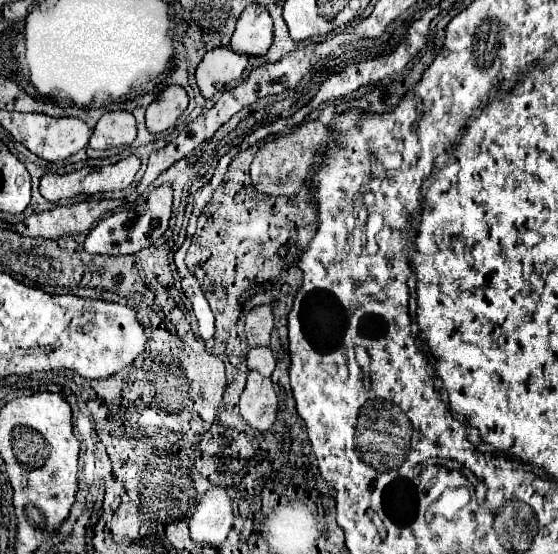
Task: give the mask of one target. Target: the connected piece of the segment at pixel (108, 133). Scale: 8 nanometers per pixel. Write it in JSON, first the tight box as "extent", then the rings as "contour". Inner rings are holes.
{"extent":[90,111,136,149],"contour":[[[130,111],[104,113],[90,137],[92,149],[110,149],[118,145],[130,145],[136,137],[136,121]]]}

